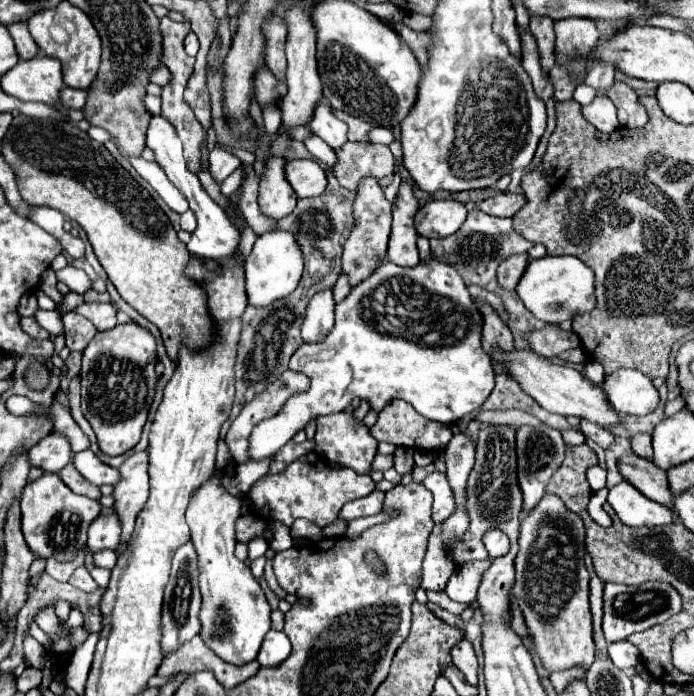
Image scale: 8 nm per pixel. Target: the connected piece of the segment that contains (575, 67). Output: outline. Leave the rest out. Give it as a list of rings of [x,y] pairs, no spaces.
[[[565,18],[565,20],[557,20],[555,22],[555,60],[559,66],[563,66],[571,80],[575,84],[583,84],[585,76],[587,76],[587,56],[591,54],[593,46],[597,44],[599,32],[595,22],[585,20],[585,18]]]

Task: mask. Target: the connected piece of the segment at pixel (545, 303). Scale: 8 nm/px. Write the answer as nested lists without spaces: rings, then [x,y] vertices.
[[[543,256],[531,260],[525,274],[521,276],[515,292],[521,302],[531,310],[533,316],[547,324],[561,324],[575,318],[577,314],[587,314],[595,308],[595,274],[579,258],[573,256]]]

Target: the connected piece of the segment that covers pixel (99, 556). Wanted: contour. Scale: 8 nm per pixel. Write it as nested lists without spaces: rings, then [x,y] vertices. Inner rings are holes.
[[[103,550],[103,552],[93,554],[93,560],[95,560],[95,566],[101,566],[101,568],[109,568],[111,570],[115,566],[117,556],[115,556],[113,550]]]

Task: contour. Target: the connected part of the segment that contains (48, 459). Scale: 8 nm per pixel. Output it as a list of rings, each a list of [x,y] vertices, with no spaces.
[[[49,434],[33,450],[29,450],[29,462],[33,466],[41,466],[45,472],[59,472],[69,460],[73,452],[69,450],[69,440],[61,438],[61,434]]]

